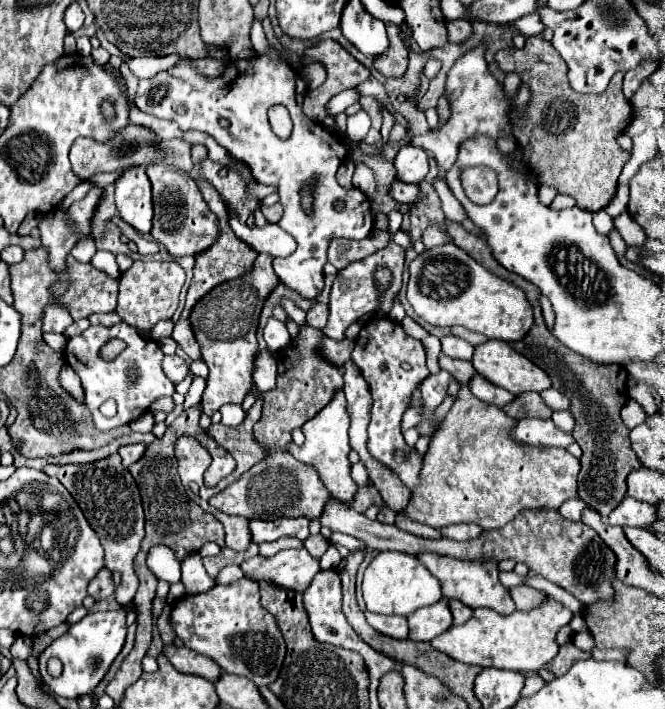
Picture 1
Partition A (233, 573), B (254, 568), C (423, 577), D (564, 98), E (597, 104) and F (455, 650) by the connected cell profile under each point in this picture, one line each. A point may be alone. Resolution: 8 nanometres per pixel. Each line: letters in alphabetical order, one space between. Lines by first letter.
A
B
C
D E
F

